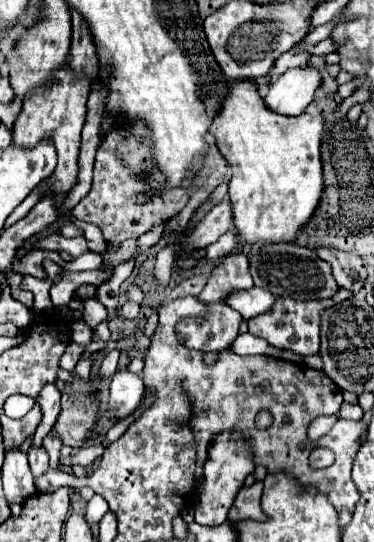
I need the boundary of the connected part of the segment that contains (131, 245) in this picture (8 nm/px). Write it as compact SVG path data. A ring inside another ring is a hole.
M127 239L127 241L123 241L119 247L117 247L117 251L115 253L103 253L103 265L121 265L121 263L125 263L125 261L129 261L133 255L137 255L139 253L139 249L137 249L139 245L137 245L137 239Z

